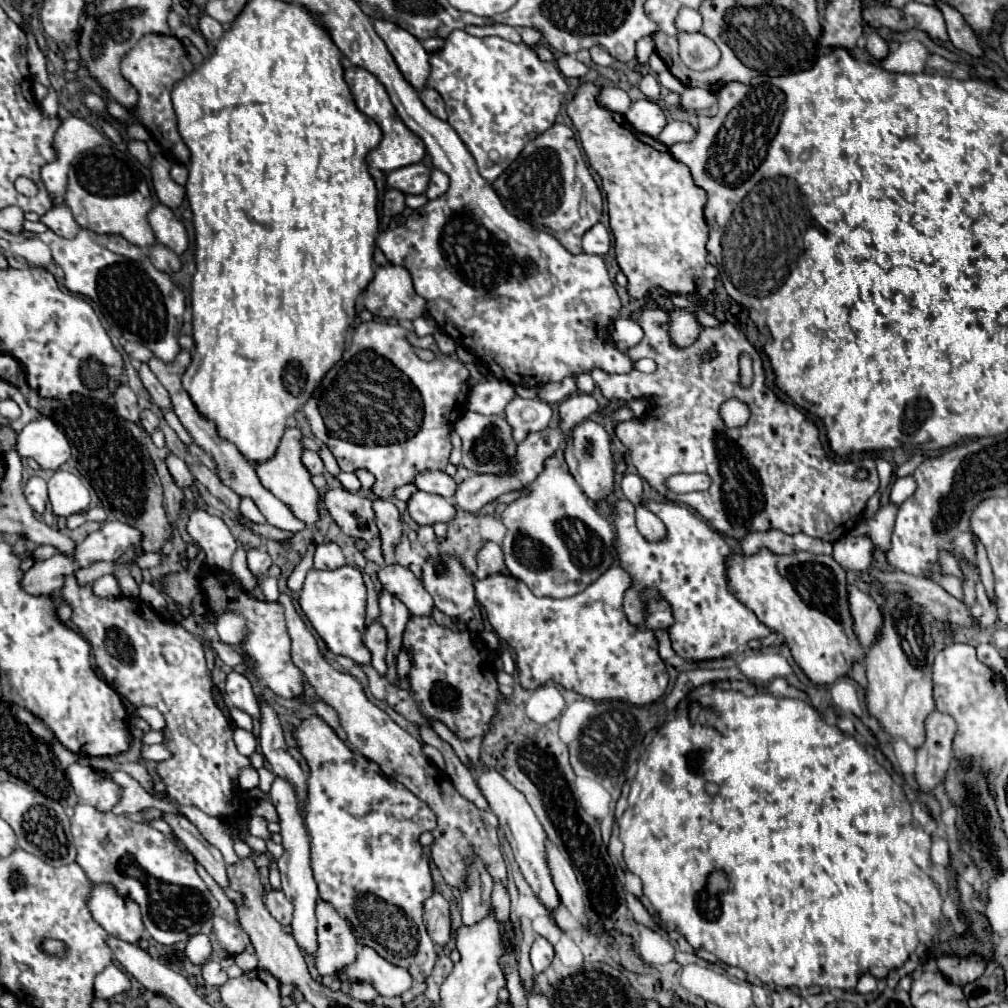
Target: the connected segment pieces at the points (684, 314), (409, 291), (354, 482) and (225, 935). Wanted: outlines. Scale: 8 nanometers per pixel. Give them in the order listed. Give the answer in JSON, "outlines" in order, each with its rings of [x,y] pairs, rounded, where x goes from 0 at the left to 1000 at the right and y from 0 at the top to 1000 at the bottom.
{"outlines":[[[[674,306],[674,308],[668,308],[666,310],[666,319],[658,323],[664,331],[666,331],[666,337],[668,341],[672,341],[674,345],[678,343],[684,343],[686,339],[689,339],[689,335],[693,333],[693,319],[691,319],[691,313]]],[[[376,264],[364,284],[362,306],[370,313],[412,317],[420,313],[422,300],[412,292],[406,270],[400,264]]],[[[338,467],[334,474],[338,481],[345,487],[356,487],[358,485],[357,477],[351,469]]],[[[219,909],[211,911],[211,919],[213,919],[213,927],[215,927],[215,933],[217,933],[219,940],[227,948],[233,948],[233,946],[243,942],[243,927],[241,927],[241,923],[237,923],[231,917],[227,917]]]]}

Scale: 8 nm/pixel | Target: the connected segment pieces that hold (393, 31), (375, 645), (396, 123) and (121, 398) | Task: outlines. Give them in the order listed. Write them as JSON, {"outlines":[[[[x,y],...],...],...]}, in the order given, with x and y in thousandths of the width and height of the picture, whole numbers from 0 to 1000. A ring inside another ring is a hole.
{"outlines":[[[[372,20],[370,26],[372,26],[372,32],[378,36],[378,40],[382,42],[382,46],[386,48],[400,77],[414,91],[418,91],[422,87],[422,81],[428,71],[426,54],[422,52],[418,42],[404,30],[396,28],[384,20]]],[[[370,615],[366,621],[364,621],[364,627],[362,627],[362,641],[368,645],[370,649],[370,663],[382,671],[384,667],[384,659],[382,659],[382,647],[384,647],[384,627],[382,627],[382,621],[374,615]]],[[[352,65],[342,69],[342,81],[346,83],[346,87],[350,91],[354,107],[360,113],[364,113],[366,117],[370,117],[374,121],[374,125],[378,127],[378,131],[380,131],[380,139],[376,141],[376,145],[364,153],[364,163],[368,167],[374,167],[374,169],[380,169],[380,171],[390,171],[390,169],[396,169],[400,165],[408,165],[408,163],[418,161],[420,155],[422,155],[422,143],[394,115],[394,111],[392,111],[392,107],[390,107],[390,103],[386,99],[386,93],[382,91],[380,83],[368,71],[364,71],[360,67],[352,67]]],[[[118,383],[114,393],[112,393],[114,401],[116,401],[116,409],[118,413],[122,413],[128,419],[134,419],[136,423],[140,423],[138,419],[138,403],[136,403],[136,393],[132,391],[132,387],[128,383]]]]}

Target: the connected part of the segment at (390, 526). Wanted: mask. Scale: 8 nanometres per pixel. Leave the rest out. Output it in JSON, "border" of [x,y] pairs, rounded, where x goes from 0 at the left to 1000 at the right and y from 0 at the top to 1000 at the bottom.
{"border":[[[372,496],[370,506],[374,510],[378,546],[380,546],[380,550],[390,548],[398,536],[398,530],[400,530],[400,518],[396,516],[396,506],[386,496]]]}

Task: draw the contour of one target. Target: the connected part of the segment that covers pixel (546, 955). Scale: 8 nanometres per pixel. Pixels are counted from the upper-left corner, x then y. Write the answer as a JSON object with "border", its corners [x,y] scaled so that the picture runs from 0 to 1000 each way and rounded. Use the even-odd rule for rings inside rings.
{"border":[[[533,931],[527,938],[527,956],[531,964],[539,964],[549,952],[549,938],[541,931]]]}

